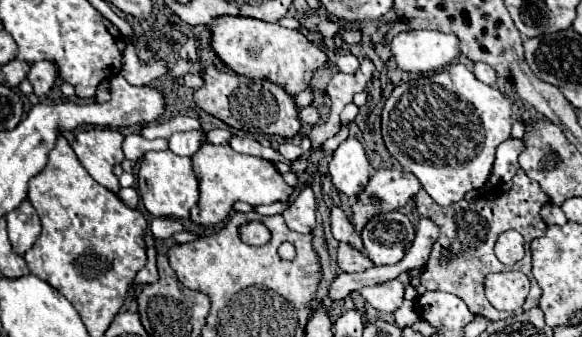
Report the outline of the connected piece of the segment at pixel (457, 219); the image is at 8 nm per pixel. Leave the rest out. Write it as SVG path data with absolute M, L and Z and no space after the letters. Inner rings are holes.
M518 169L518 173L514 175L514 179L510 183L504 183L502 187L494 187L490 189L486 195L480 195L472 201L458 201L454 205L448 207L440 207L438 203L434 203L434 199L430 199L430 195L426 195L426 191L420 191L416 195L416 207L420 215L430 217L432 221L436 221L440 225L440 237L432 247L430 259L426 263L426 267L422 269L420 275L420 283L428 289L428 291L446 291L452 295L458 295L474 315L482 315L490 321L504 320L504 311L494 309L486 295L484 295L484 277L492 271L506 271L506 269L518 269L522 273L528 275L530 279L530 295L524 303L524 311L538 307L538 299L542 289L538 287L532 271L530 271L530 241L534 237L540 237L546 233L546 223L540 217L540 209L544 205L548 205L550 199L546 199L546 193L542 191L542 187L538 187L538 183L534 183L522 169ZM514 229L518 233L522 233L524 237L524 247L526 247L526 255L520 263L516 263L514 267L506 267L502 263L498 263L496 255L494 255L494 243L498 239L500 233Z

